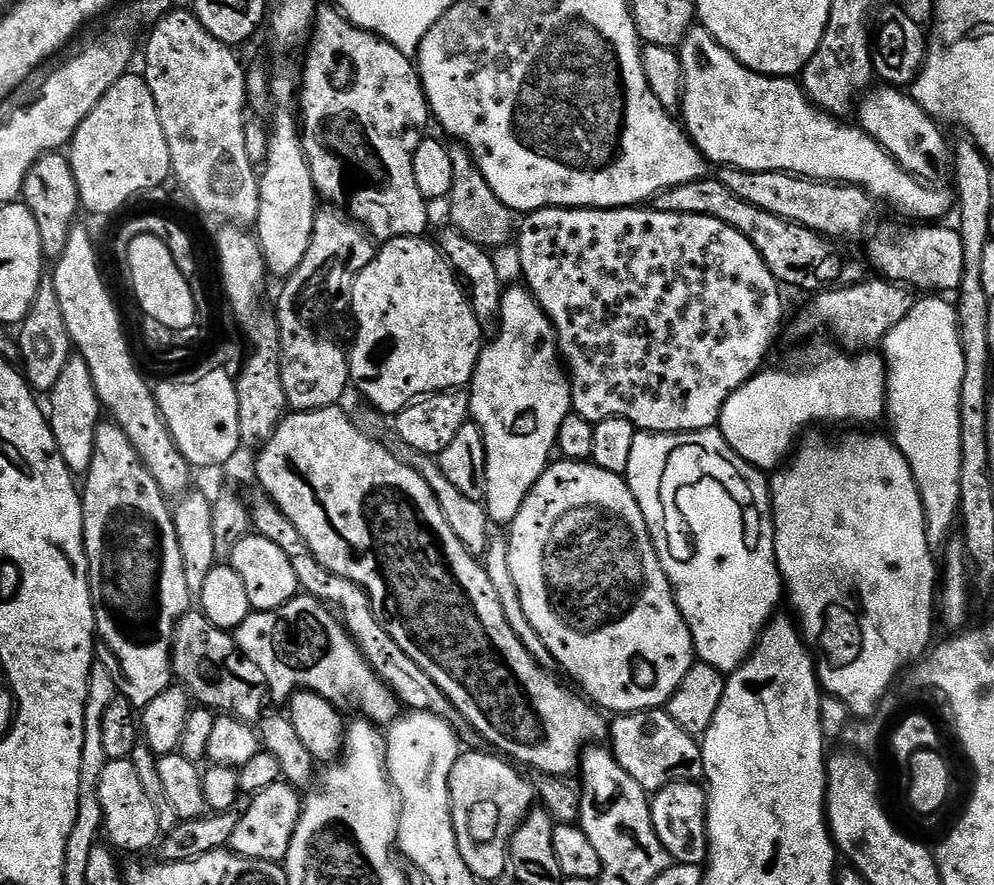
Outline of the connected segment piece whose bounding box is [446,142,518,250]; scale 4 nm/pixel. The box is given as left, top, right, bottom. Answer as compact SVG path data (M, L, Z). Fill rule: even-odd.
M459 142L453 143L448 153L450 163L454 166L454 186L446 198L448 216L452 219L451 227L478 246L489 250L503 248L513 239L514 229L518 224L517 217L511 208L500 201L498 194L490 190L490 182L482 178L482 170L478 170L471 152L465 145Z

